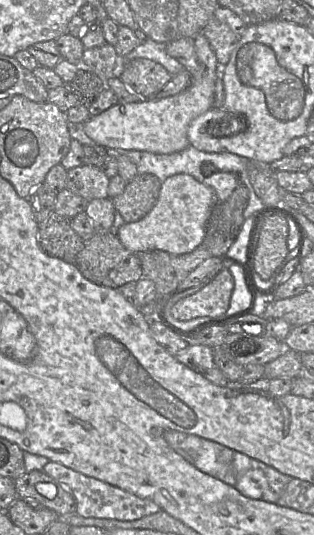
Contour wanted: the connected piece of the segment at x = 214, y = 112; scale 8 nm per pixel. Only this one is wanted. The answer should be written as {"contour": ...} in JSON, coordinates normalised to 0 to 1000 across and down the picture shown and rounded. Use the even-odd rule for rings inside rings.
{"contour":[[[682,198],[605,230],[596,247],[605,273],[659,286],[701,286],[717,282],[694,262],[701,256],[729,256],[713,237],[697,237],[691,245],[672,243],[669,239],[656,247],[662,228],[710,207],[717,207],[717,202]],[[682,252],[691,256],[678,256]]]}

